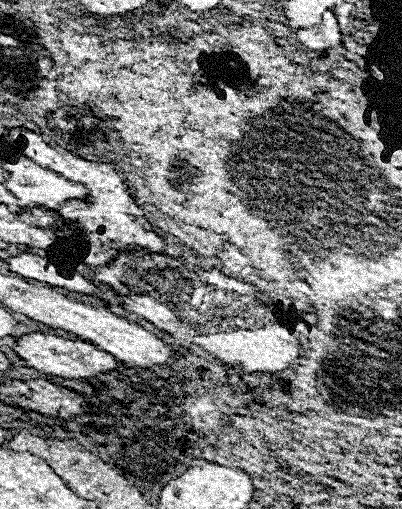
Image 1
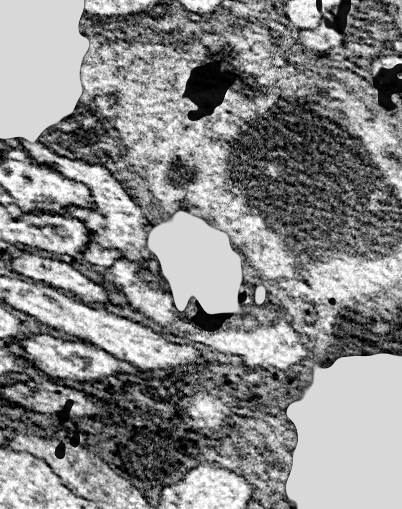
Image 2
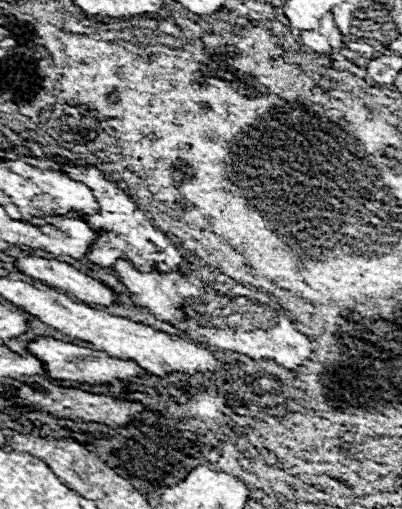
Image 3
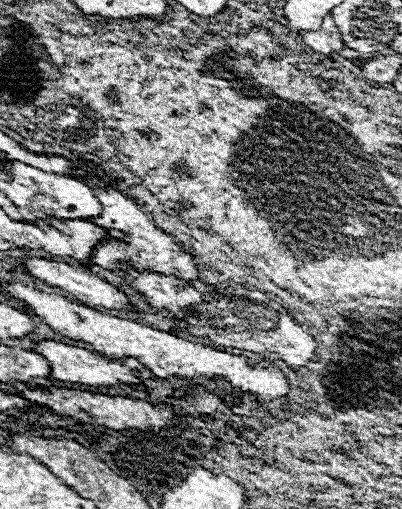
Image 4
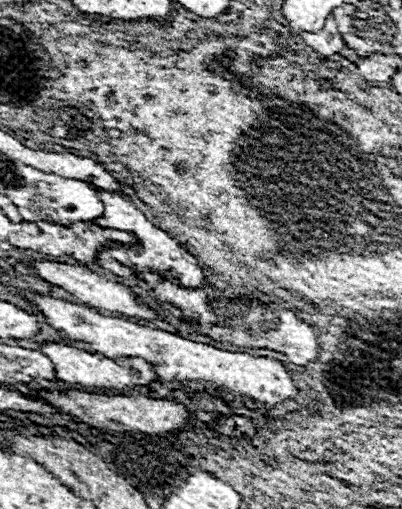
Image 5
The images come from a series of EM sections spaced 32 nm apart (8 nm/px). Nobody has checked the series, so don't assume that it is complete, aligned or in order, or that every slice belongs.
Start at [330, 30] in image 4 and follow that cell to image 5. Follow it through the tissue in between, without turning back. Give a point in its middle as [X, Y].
[327, 42]

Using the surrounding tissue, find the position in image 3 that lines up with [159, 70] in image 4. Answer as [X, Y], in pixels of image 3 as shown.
[159, 70]

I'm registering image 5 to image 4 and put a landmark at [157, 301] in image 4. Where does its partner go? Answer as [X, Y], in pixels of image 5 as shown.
[157, 301]

